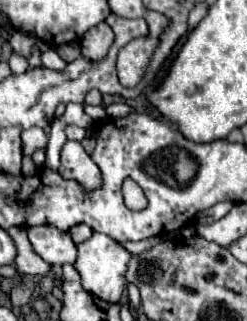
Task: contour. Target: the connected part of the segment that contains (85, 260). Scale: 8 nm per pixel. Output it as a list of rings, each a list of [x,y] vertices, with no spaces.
[[[93,232],[89,240],[77,244],[77,250],[79,250],[79,256],[77,256],[75,268],[81,274],[83,288],[99,298],[107,298],[107,302],[119,302],[127,286],[125,272],[127,272],[127,262],[131,260],[131,254],[117,240],[99,232]]]

